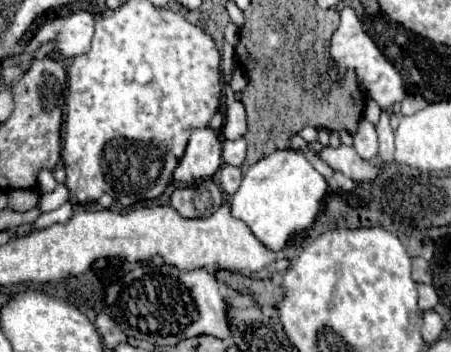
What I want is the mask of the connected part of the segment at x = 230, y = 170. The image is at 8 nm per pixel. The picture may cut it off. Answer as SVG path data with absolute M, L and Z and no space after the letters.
M225 164L225 166L221 168L220 174L220 186L227 195L231 196L231 194L239 188L239 184L241 184L241 180L243 180L243 172L241 172L241 168L237 168L237 166Z

